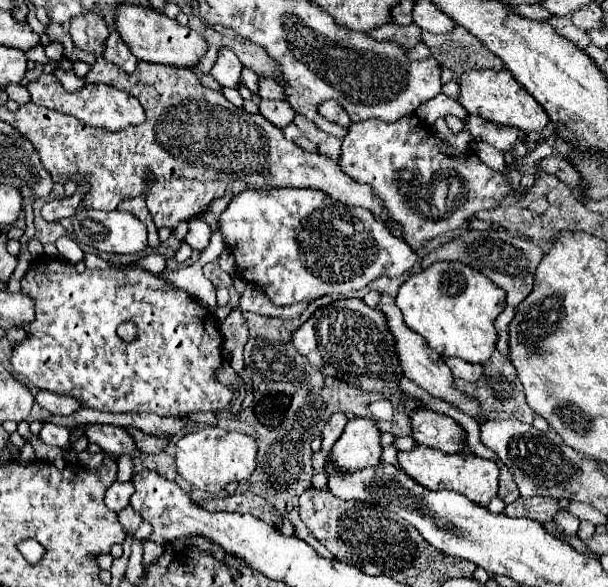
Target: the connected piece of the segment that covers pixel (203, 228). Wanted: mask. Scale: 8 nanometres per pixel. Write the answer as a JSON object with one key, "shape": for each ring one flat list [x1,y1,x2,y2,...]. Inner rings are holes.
{"shape":[[198,217,190,219,188,225,190,225,190,229,188,229,188,235,186,235,186,243,196,251,206,249,210,235,212,235,212,227,204,219,198,219]]}

